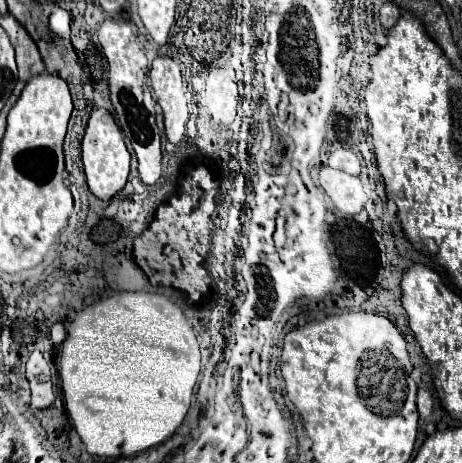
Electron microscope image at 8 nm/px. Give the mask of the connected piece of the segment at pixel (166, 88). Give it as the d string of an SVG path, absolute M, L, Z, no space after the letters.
M156 56L150 70L152 88L158 96L158 104L164 112L166 136L172 144L178 144L186 134L188 122L188 100L186 100L186 82L180 72L180 64L170 56Z

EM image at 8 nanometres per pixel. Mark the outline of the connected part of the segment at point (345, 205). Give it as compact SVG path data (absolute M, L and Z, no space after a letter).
M324 168L320 172L320 184L332 196L332 202L340 212L358 214L368 200L364 194L360 178L348 176L340 170Z

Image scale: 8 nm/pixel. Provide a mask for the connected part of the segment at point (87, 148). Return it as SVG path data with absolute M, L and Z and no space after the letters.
M100 108L90 114L88 126L82 138L82 162L88 178L88 186L96 198L112 200L126 186L128 172L130 172L130 152L126 150L122 132L118 130L108 110Z

